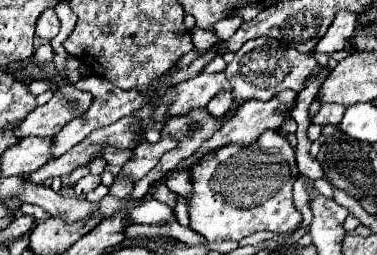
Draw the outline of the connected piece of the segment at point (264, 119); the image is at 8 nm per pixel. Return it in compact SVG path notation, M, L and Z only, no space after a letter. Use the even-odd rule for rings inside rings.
M281 91L279 95L275 95L275 97L269 99L269 101L251 99L251 101L243 103L243 105L239 107L239 115L235 115L235 119L231 119L231 123L225 123L225 125L221 127L221 131L217 131L211 139L207 139L207 143L203 143L203 147L199 147L199 151L197 151L195 155L191 155L189 159L181 161L175 169L187 169L187 167L193 165L195 161L199 161L207 151L213 151L213 149L223 147L223 145L227 145L227 143L239 143L239 145L253 143L263 129L275 129L275 131L277 131L279 125L283 125L283 121L291 117L291 105L295 103L295 99L297 99L297 93L295 93L295 91ZM281 107L285 107L285 111L281 111Z

